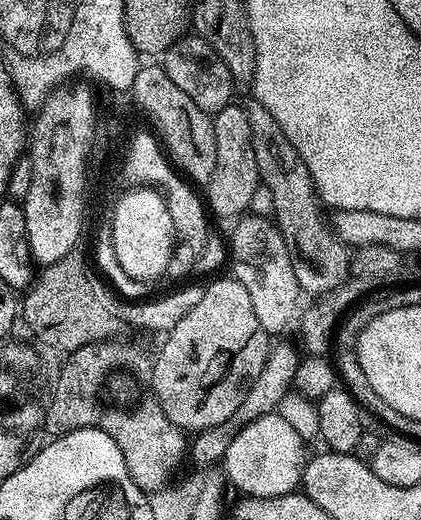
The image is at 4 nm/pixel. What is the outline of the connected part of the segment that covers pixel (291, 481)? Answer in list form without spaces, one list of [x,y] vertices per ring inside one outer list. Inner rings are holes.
[[[277,411],[249,420],[230,437],[224,465],[226,476],[246,496],[283,496],[295,491],[302,482],[302,470],[308,459],[300,434],[288,426]]]

